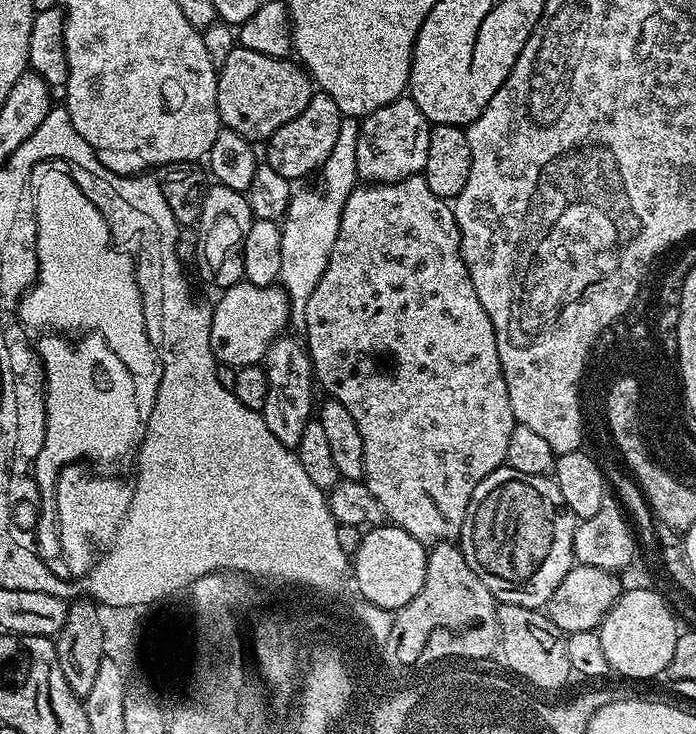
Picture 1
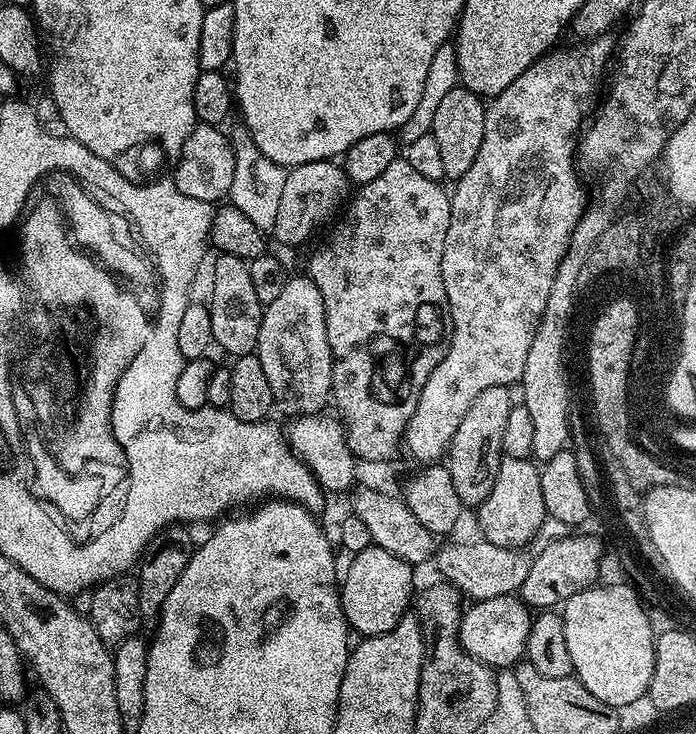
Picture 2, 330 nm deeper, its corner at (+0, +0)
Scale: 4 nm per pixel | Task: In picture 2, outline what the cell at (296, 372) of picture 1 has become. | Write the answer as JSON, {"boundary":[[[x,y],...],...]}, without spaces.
{"boundary":[[[293,275],[286,286],[282,286],[278,298],[264,305],[254,355],[262,362],[262,371],[270,381],[272,398],[277,405],[285,404],[293,408],[296,414],[316,414],[323,409],[320,407],[324,403],[329,403],[332,394],[332,355],[330,342],[326,338],[326,314],[322,306],[322,294],[318,294],[318,286],[314,286],[307,275]]]}

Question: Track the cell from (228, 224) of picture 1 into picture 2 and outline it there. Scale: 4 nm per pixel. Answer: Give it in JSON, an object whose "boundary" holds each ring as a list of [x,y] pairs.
{"boundary":[[[223,254],[215,258],[217,260],[212,264],[212,301],[207,301],[206,304],[210,316],[210,330],[213,331],[212,343],[216,348],[220,347],[222,351],[229,352],[229,357],[232,358],[253,355],[264,305],[258,302],[258,294],[254,294],[248,261]]]}

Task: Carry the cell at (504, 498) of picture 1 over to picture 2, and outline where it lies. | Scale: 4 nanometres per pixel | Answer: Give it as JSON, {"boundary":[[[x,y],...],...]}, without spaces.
{"boundary":[[[504,456],[500,462],[498,478],[494,478],[494,490],[480,503],[480,528],[483,539],[494,546],[503,548],[523,548],[531,545],[532,539],[539,537],[546,513],[542,502],[542,482],[540,468],[531,459]]]}

